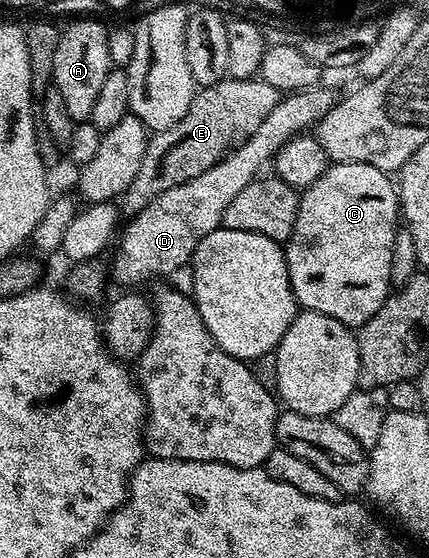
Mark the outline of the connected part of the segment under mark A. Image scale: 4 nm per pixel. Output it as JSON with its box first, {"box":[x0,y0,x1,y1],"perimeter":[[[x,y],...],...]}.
{"box":[52,18,111,122],"perimeter":[[[77,18],[73,25],[62,31],[59,38],[59,50],[55,50],[53,59],[52,87],[63,94],[63,103],[67,106],[67,114],[75,122],[89,120],[91,110],[95,110],[95,98],[99,98],[99,89],[107,78],[111,67],[107,54],[108,27],[104,28],[97,18]]]}

